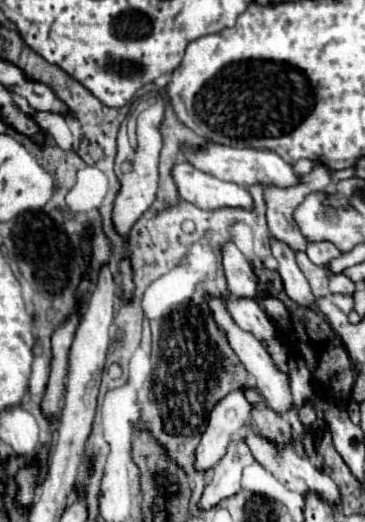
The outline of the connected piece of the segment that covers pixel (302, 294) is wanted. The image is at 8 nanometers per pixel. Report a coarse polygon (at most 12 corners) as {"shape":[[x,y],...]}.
{"shape":[[270,236],[272,256],[286,294],[314,304],[310,286],[294,260],[294,250]]}

